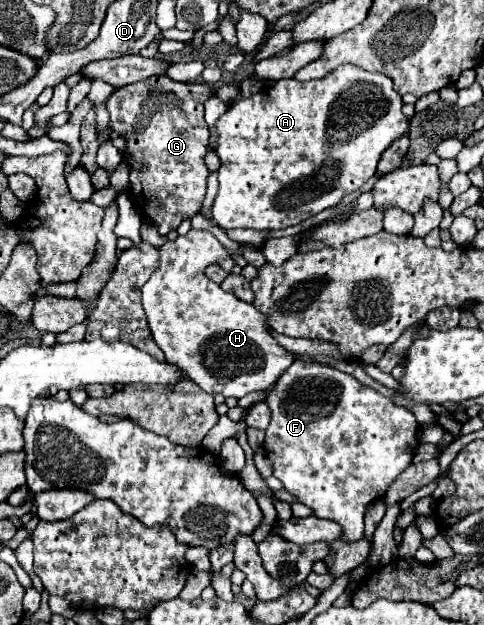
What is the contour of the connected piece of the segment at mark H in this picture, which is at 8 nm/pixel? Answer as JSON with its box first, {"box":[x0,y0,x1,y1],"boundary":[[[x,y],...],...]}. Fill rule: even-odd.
{"box":[142,229,296,399],"boundary":[[[190,229],[186,235],[180,235],[174,241],[166,241],[162,247],[158,247],[158,253],[160,265],[142,287],[142,305],[148,317],[152,337],[156,345],[164,351],[166,361],[170,365],[176,365],[196,385],[212,395],[222,393],[224,397],[240,399],[252,391],[264,391],[272,387],[296,357],[272,337],[268,315],[260,313],[252,303],[246,303],[232,293],[226,293],[218,283],[206,277],[204,269],[208,265],[214,265],[220,259],[228,257],[226,247],[208,231]]]}

